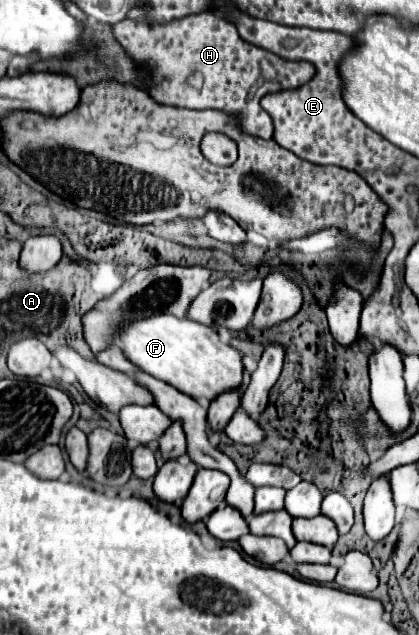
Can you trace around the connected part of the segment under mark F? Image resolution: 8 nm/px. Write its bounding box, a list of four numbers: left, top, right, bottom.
[116,314,244,410]

